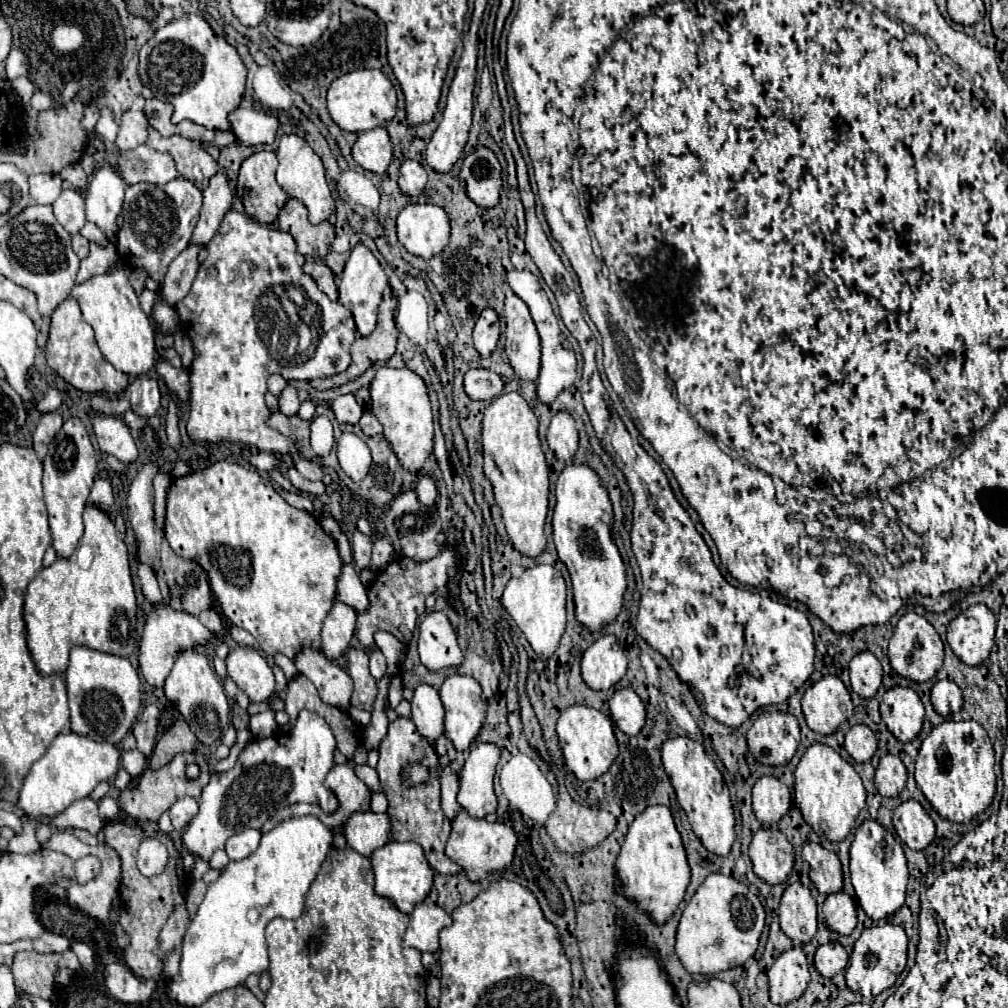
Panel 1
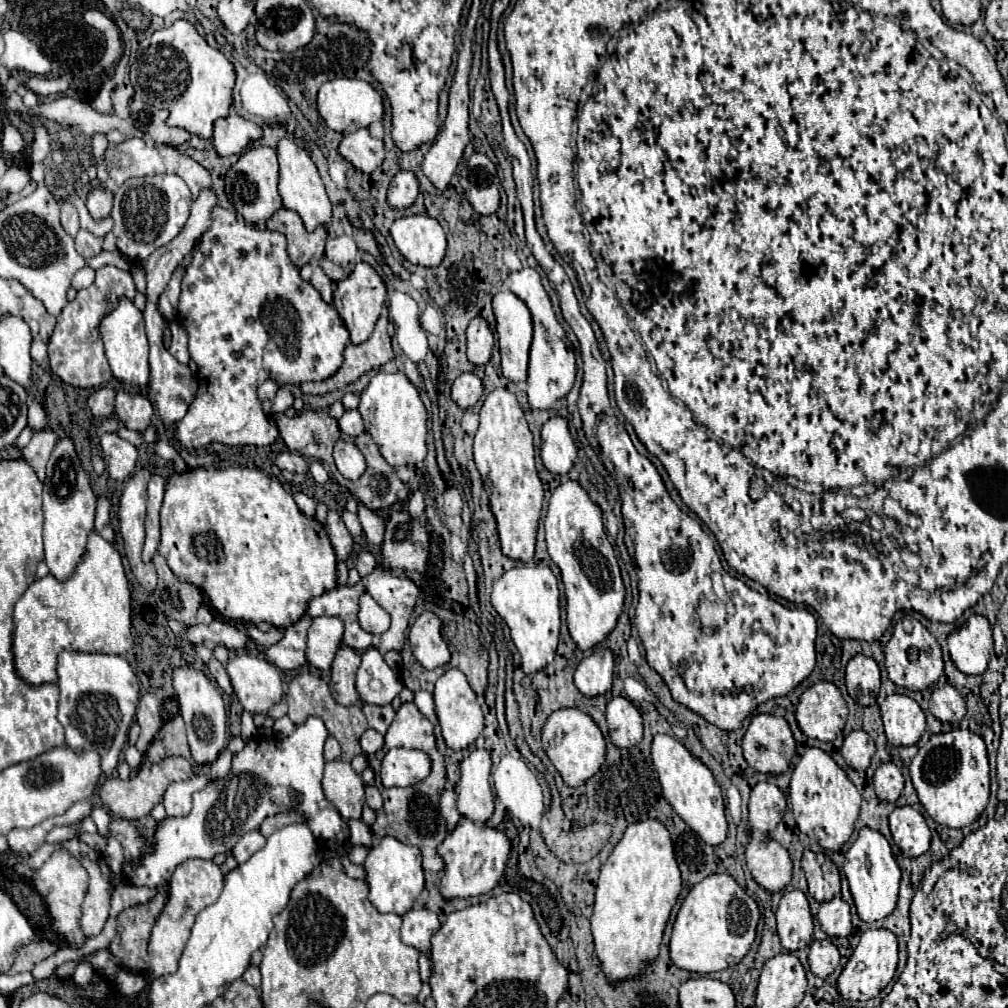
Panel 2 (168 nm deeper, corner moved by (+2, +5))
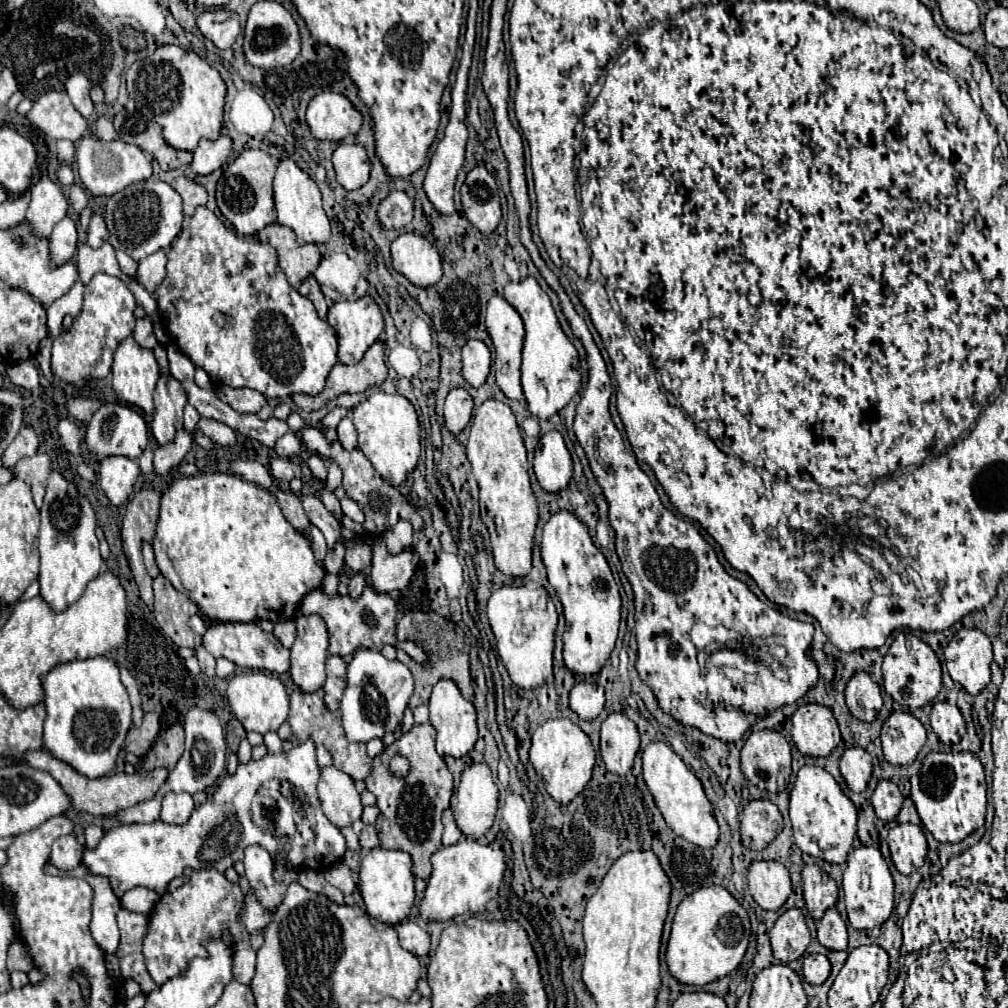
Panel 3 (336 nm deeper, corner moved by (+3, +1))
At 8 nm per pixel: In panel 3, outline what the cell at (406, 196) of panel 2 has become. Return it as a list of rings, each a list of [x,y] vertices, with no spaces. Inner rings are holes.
[[[393,191],[379,205],[377,219],[387,229],[403,229],[413,219],[413,201],[405,191]]]

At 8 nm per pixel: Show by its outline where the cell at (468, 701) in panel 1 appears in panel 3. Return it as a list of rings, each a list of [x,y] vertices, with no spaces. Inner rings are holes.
[[[439,681],[433,687],[431,699],[429,699],[429,721],[437,731],[437,753],[439,753],[439,743],[441,743],[441,757],[451,755],[451,757],[465,757],[475,741],[477,741],[477,715],[475,707],[471,701],[463,699],[459,693],[457,685],[453,681]]]

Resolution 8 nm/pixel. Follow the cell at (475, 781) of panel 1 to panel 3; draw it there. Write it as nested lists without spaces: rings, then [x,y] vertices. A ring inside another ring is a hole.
[[[475,763],[467,767],[461,775],[455,801],[451,805],[457,827],[467,837],[483,837],[497,813],[499,791],[493,783],[491,769],[485,763]]]

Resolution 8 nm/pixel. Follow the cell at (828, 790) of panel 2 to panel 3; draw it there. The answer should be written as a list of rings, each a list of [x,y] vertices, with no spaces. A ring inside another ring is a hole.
[[[801,767],[791,791],[789,817],[793,825],[793,839],[803,853],[825,859],[831,865],[845,863],[857,833],[857,809],[823,767]]]

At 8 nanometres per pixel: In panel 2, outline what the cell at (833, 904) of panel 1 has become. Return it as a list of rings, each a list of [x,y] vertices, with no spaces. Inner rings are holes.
[[[836,895],[830,901],[824,901],[818,911],[818,921],[822,929],[832,937],[848,937],[852,931],[852,915],[850,905]]]

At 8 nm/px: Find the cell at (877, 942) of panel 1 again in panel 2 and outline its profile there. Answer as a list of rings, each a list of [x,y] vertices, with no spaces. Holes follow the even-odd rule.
[[[868,929],[860,935],[860,943],[850,955],[838,977],[838,991],[844,999],[852,1001],[868,1001],[876,997],[894,977],[898,965],[898,939],[888,929]]]

